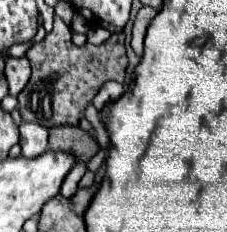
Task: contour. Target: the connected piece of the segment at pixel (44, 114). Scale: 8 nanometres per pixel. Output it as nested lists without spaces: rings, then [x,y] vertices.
[[[55,16],[53,32],[47,34],[39,44],[35,44],[27,58],[31,62],[33,74],[19,98],[19,110],[23,120],[39,122],[47,128],[61,126],[61,124],[79,124],[85,116],[85,108],[93,102],[99,88],[109,82],[123,82],[127,70],[127,54],[125,54],[125,34],[113,34],[105,44],[93,46],[83,44],[75,46],[71,42],[71,28]]]

